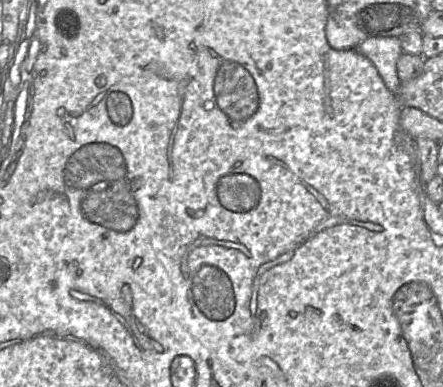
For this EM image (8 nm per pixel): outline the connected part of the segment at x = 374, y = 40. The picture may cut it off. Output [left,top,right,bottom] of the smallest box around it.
[354,37,403,95]

